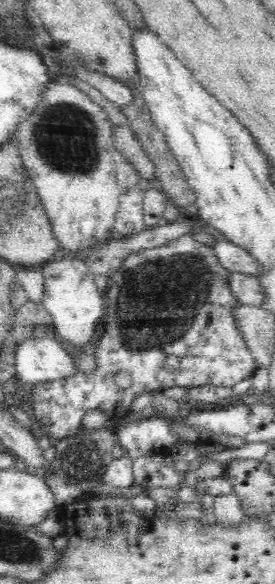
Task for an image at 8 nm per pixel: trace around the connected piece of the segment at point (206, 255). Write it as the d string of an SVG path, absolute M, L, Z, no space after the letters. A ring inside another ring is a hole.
M192 234L183 235L170 241L171 242L167 245L158 248L141 250L139 253L129 256L123 264L121 264L121 266L119 266L116 271L111 274L107 290L105 291L103 297L105 302L105 317L103 318L105 334L103 334L100 340L98 340L93 353L93 356L95 356L95 360L97 361L97 367L93 371L77 371L70 377L35 383L34 386L31 386L29 400L31 401L31 406L33 406L33 412L35 414L34 421L44 434L47 434L53 441L59 439L62 440L69 435L74 435L79 429L83 428L82 418L88 410L101 410L105 413L105 415L107 415L107 419L121 420L121 418L129 416L128 409L131 408L131 402L135 400L135 397L144 392L151 392L155 390L162 391L163 389L171 388L172 386L186 386L190 389L203 385L232 387L240 380L253 376L257 368L259 368L255 357L252 355L251 349L246 345L244 338L239 333L238 326L235 325L235 316L233 312L234 308L240 302L230 291L230 271L219 263L219 260L215 257L215 253L213 253L213 248L195 241ZM167 356L179 357L179 369L169 372L163 368L163 363ZM121 370L129 372L132 378L131 385L125 390L119 388L113 379L117 373L121 372Z

